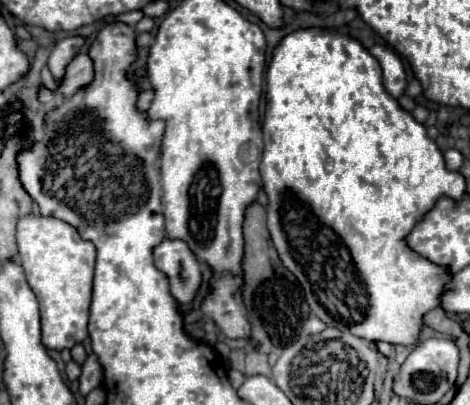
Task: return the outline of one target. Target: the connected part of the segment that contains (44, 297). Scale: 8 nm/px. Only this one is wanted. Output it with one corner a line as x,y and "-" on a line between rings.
33,214
17,222
17,246
17,262
23,266
25,278
39,300
45,348
61,352
83,342
89,336
87,322
93,296
95,246
83,240
67,222

